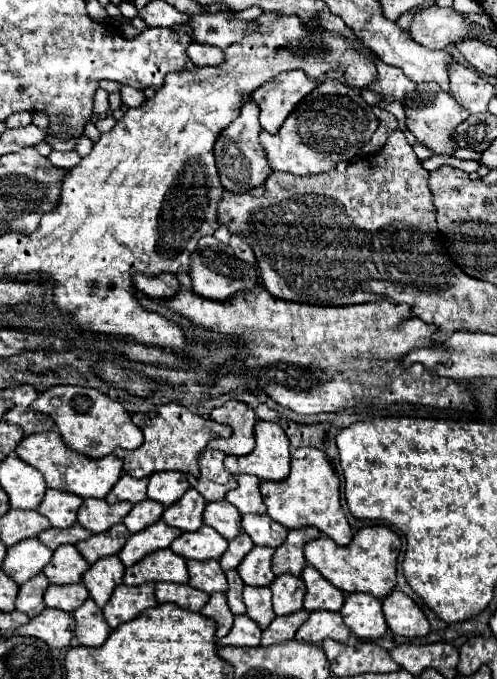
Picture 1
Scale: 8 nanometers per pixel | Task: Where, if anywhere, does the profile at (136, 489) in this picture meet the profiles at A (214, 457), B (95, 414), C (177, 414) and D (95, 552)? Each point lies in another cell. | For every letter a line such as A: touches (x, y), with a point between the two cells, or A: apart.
A: apart
B: apart
C: touches (134, 477)
D: apart

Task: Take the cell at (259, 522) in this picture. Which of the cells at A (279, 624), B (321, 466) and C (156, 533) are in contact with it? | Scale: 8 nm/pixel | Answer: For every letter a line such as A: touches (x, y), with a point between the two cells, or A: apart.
A: apart
B: touches (277, 521)
C: apart

